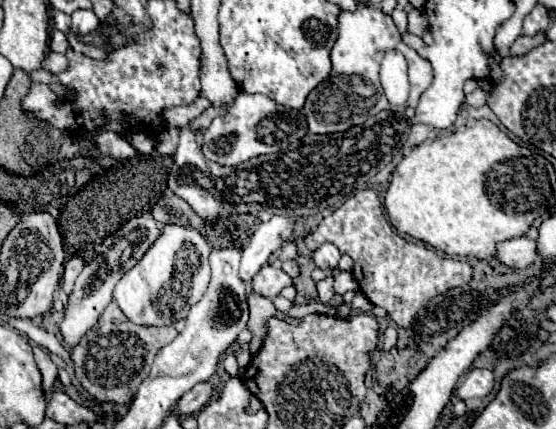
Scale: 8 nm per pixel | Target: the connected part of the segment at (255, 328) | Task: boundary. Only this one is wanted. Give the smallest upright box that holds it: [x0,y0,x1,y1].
[247,294,275,354]

